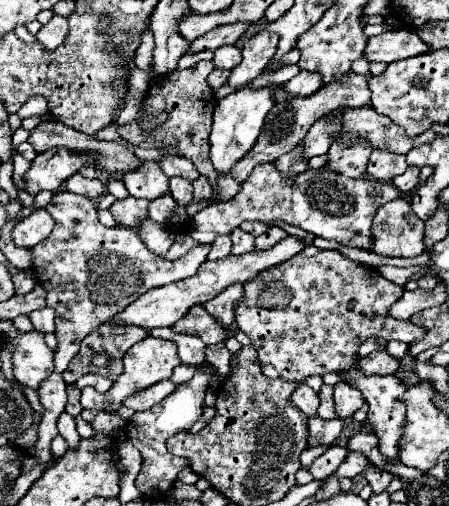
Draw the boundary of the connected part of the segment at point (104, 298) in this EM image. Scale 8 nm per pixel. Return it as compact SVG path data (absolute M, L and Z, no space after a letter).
M57 192L45 210L53 216L55 228L39 246L33 248L33 270L39 284L47 290L47 304L57 312L55 334L59 346L55 350L55 370L47 378L47 384L37 390L45 408L35 444L35 458L41 464L47 464L51 458L51 440L59 434L57 418L67 404L67 384L61 374L69 366L71 358L79 352L81 340L99 324L103 324L103 320L115 316L115 312L121 312L147 290L193 276L197 268L207 260L211 248L209 244L199 244L175 262L165 260L153 254L139 240L137 232L131 232L131 228L105 228L97 220L95 204L89 198L71 192Z

